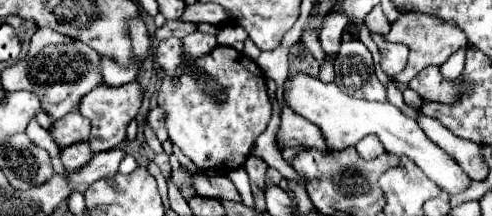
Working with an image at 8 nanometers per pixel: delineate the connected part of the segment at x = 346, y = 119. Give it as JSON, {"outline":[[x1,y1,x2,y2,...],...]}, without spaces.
{"outline":[[303,71,295,73,293,77,287,77,283,83,283,99,287,103,287,107,291,107,297,115,305,117,307,121,319,125,323,129,323,133,327,133,327,141,329,141,329,149,331,151,339,151,345,147,355,145,361,137,375,133,385,149,393,155,407,155,411,161,415,161,425,175,435,181,441,189,449,191,451,195,461,193,469,187,469,177,467,173,463,173,463,169,457,165,457,161,453,157,449,157,441,147,437,147,425,133,423,129,417,125,415,119,403,115,395,105,391,105,389,101,385,103,375,103,375,101,365,101,365,99,357,99,351,97,347,93,343,93,337,83,323,83,317,77,311,77]]}

